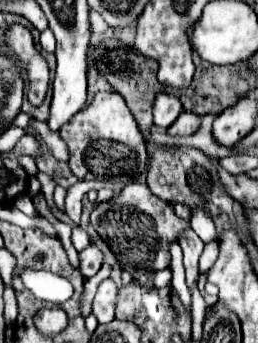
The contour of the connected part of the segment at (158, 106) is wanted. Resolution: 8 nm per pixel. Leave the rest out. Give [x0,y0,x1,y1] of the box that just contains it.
[154,91,184,129]

